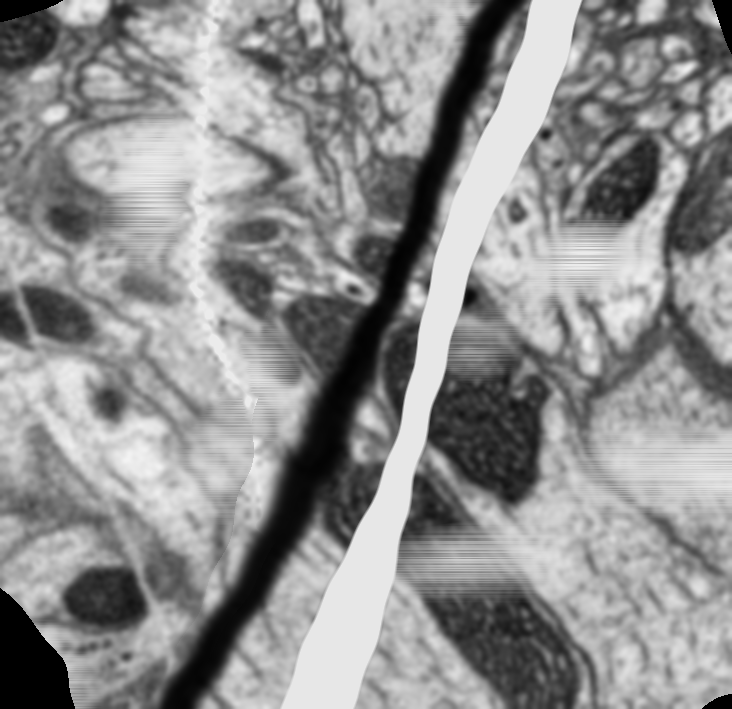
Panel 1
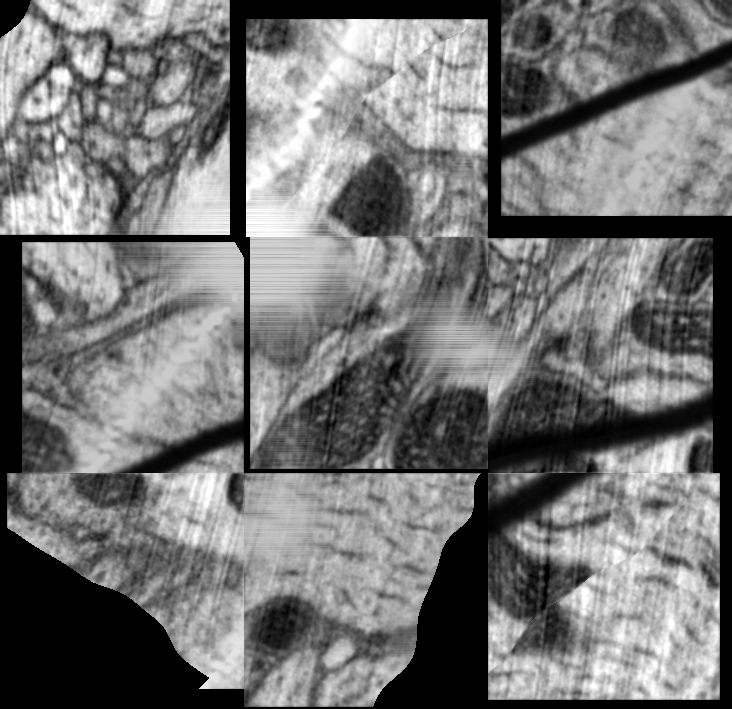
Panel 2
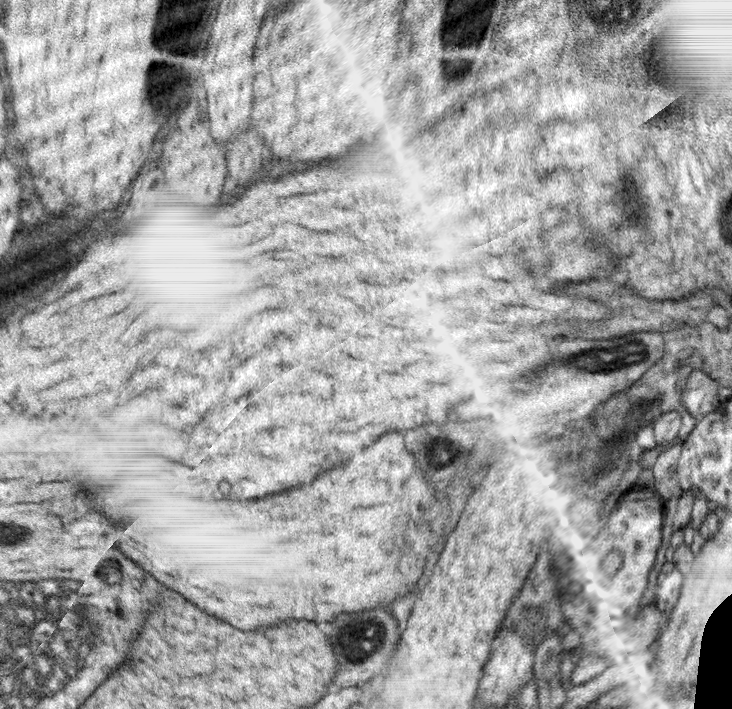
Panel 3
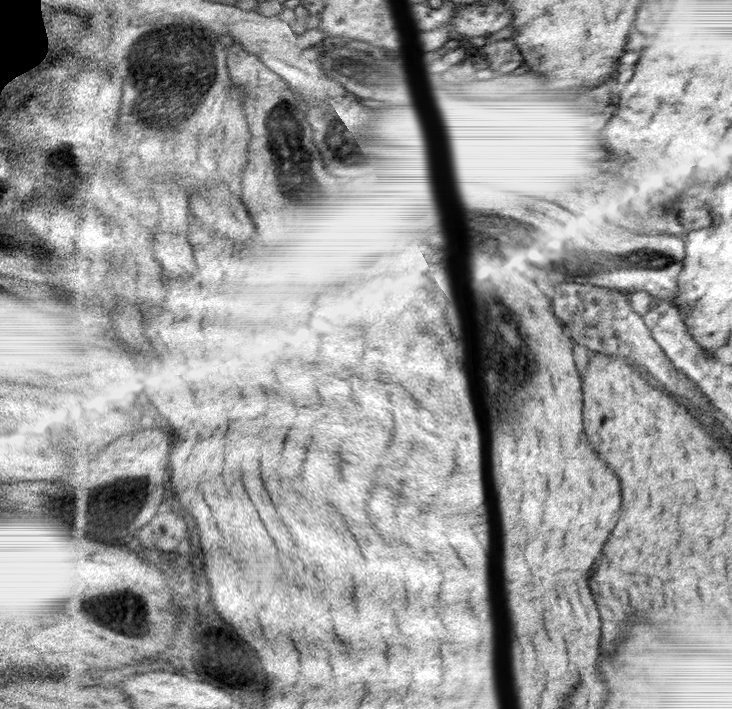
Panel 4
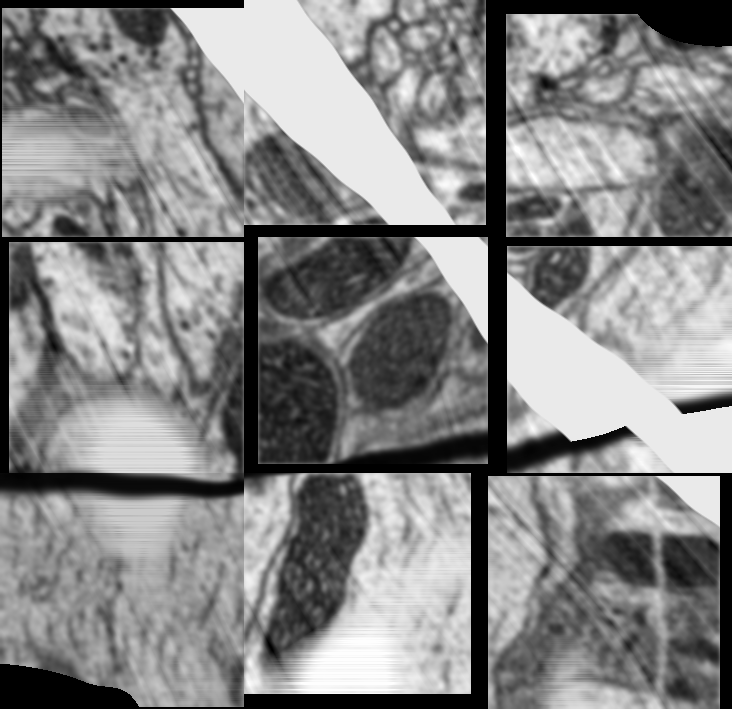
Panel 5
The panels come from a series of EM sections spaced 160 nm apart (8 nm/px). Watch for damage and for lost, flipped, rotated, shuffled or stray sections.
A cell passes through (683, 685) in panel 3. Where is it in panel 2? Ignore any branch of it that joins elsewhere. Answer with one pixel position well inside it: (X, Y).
(8, 50)

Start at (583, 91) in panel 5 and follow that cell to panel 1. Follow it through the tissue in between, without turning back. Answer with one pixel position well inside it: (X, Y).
(101, 82)

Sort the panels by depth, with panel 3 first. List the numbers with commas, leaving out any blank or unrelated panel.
3, 4, 2, 5, 1

